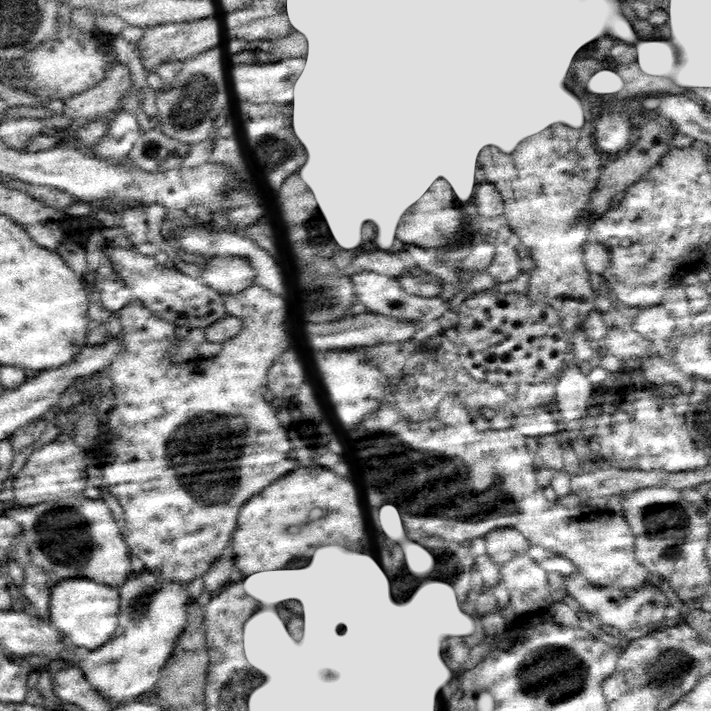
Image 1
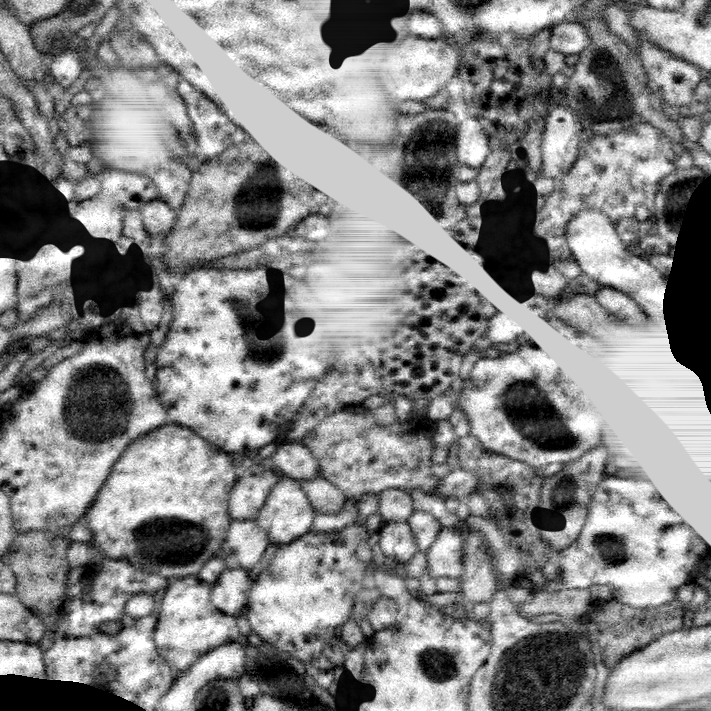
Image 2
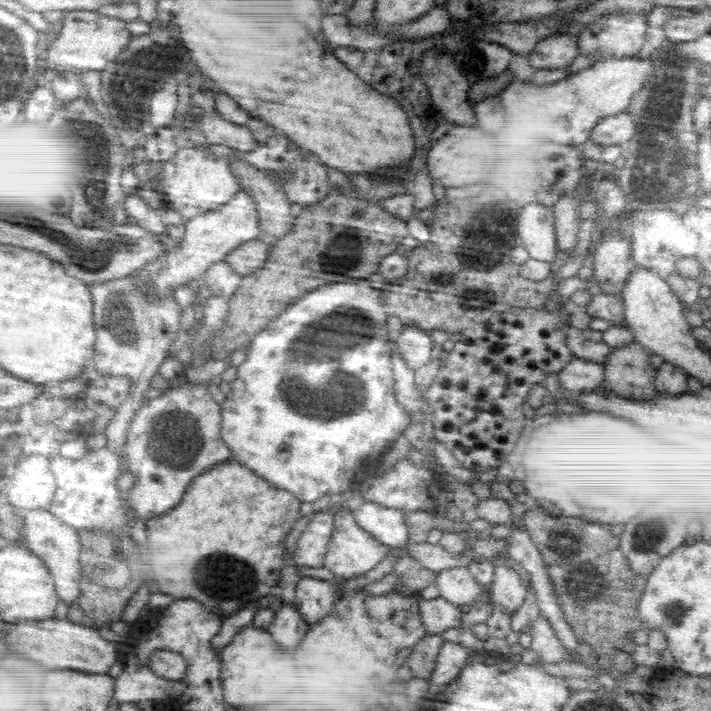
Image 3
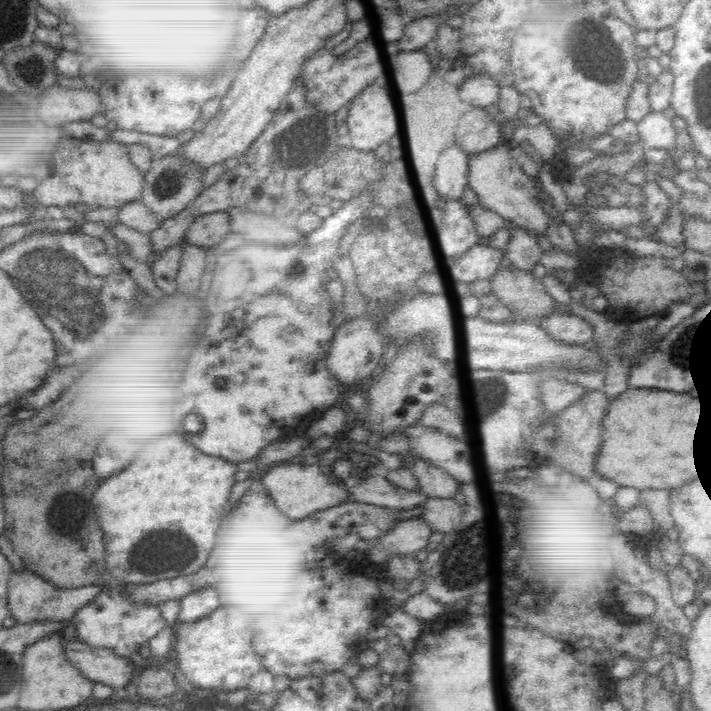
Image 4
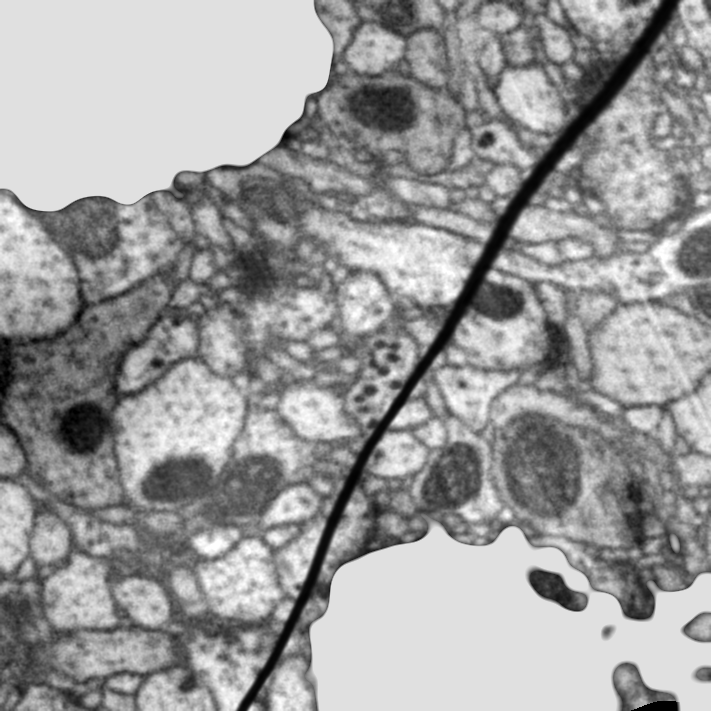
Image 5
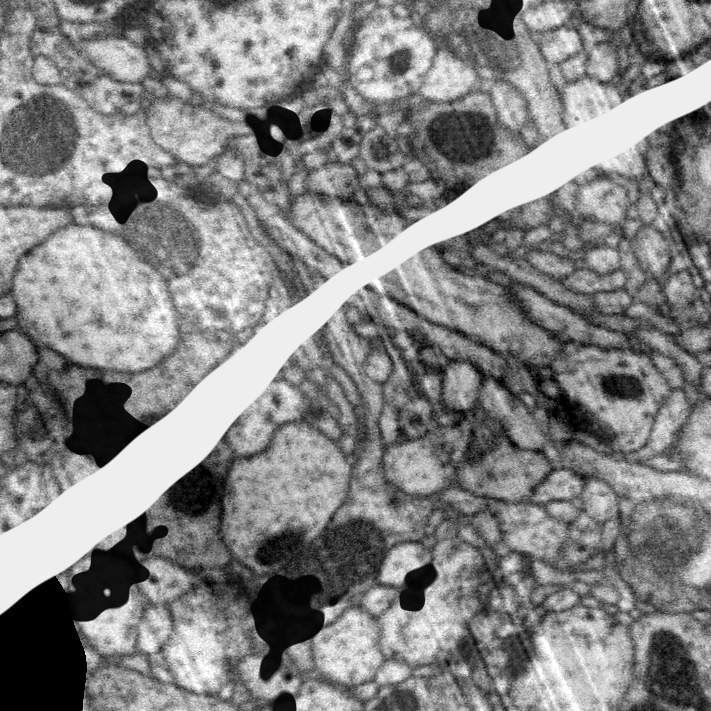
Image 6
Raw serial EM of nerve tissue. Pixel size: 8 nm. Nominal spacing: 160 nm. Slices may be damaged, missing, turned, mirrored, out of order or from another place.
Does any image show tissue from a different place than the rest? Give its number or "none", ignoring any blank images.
none

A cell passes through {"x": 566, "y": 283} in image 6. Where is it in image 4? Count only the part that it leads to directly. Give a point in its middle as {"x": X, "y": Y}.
{"x": 479, "y": 263}

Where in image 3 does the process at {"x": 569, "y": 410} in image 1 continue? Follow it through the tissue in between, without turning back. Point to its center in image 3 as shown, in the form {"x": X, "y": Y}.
{"x": 580, "y": 376}

